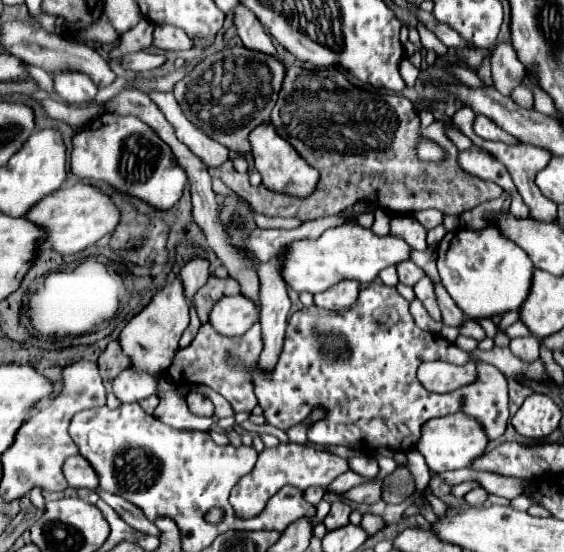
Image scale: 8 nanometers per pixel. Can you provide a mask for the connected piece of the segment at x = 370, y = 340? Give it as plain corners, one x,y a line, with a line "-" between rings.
373,282
361,288
353,308
345,308
345,312
329,312
317,306
295,312
289,318
283,354
279,358
279,364
275,366
275,372
271,376
261,376
257,370
253,370
253,382
255,382
255,394
259,398
259,406
263,408
267,422
279,430
287,430
293,424
303,424
317,406
325,408
327,416
321,418
319,422
309,424
307,428
309,442
317,446
343,444
361,452
371,452
377,446
385,446
389,450
407,452
419,440
423,422
459,410
463,410
467,416
473,416
479,424
483,424
489,440
497,440
499,436
503,436
509,420
509,408
507,408
509,398
507,398
505,376
501,376
501,372
495,366
479,362
475,382
461,386
453,392
435,394
425,390
425,386
417,380
419,364
431,360
463,364
465,352
457,348
453,342
441,338
439,334
417,328
413,316
409,316
409,302
395,288
389,288
381,282

